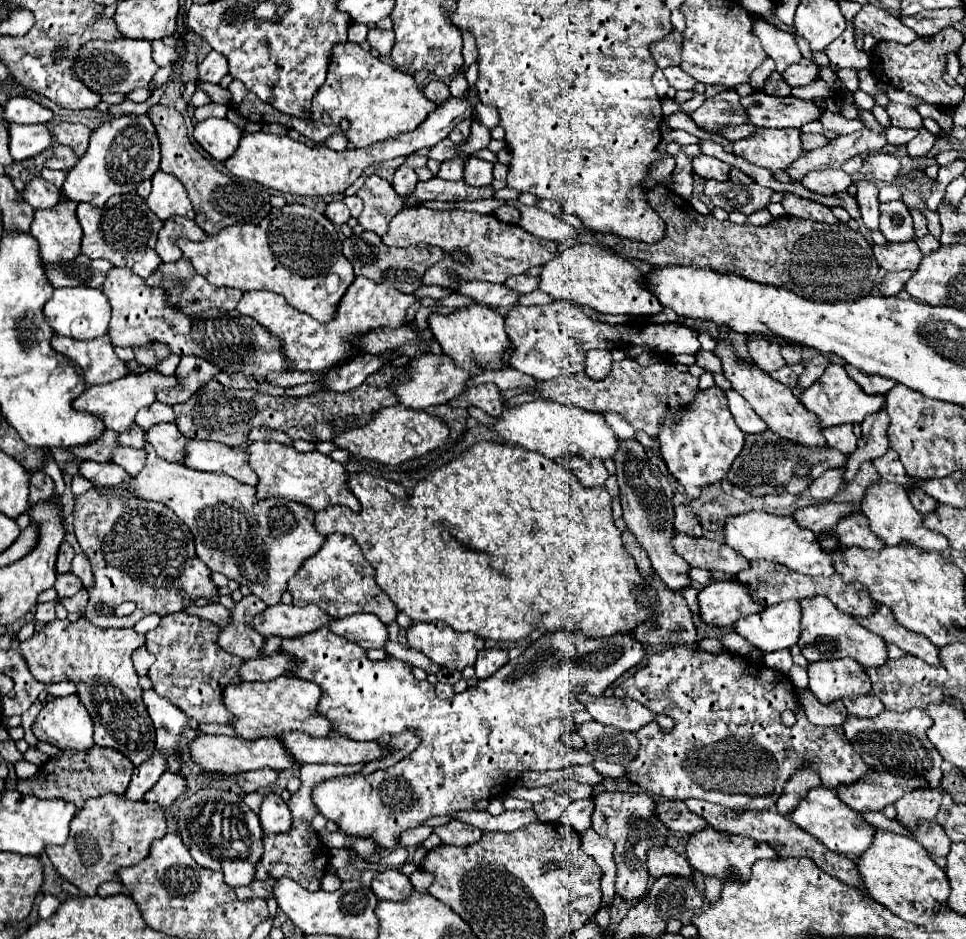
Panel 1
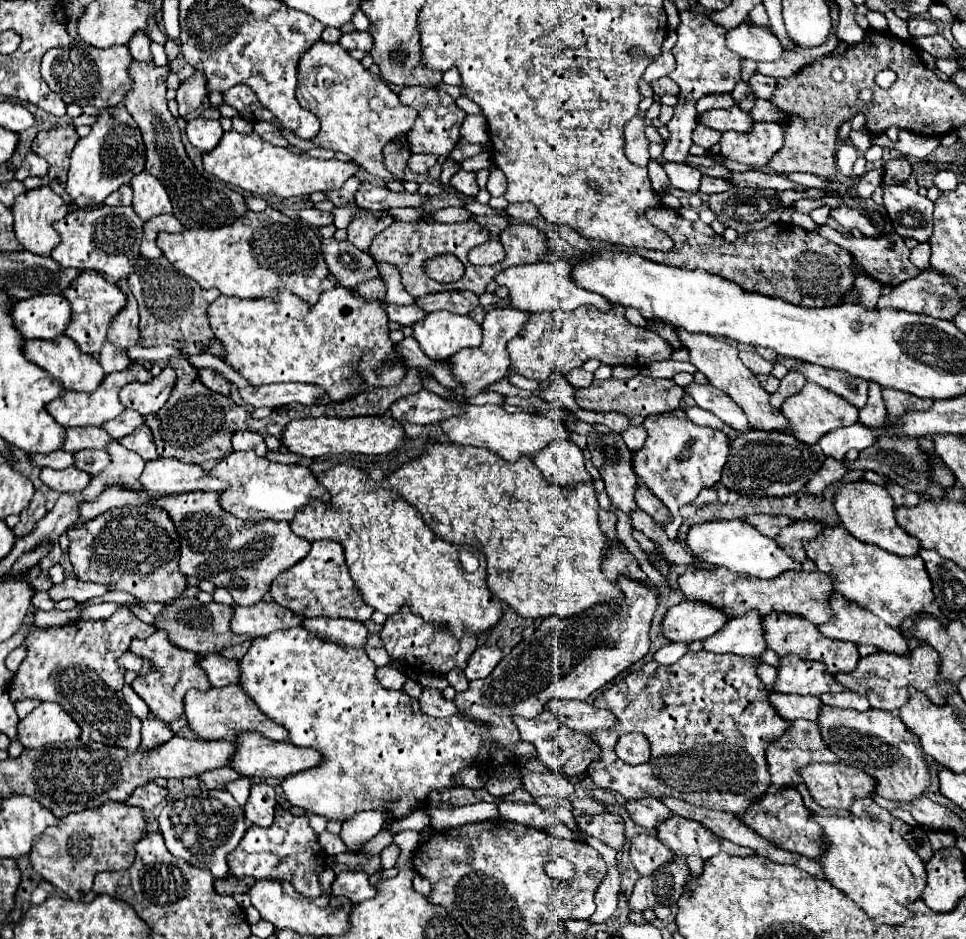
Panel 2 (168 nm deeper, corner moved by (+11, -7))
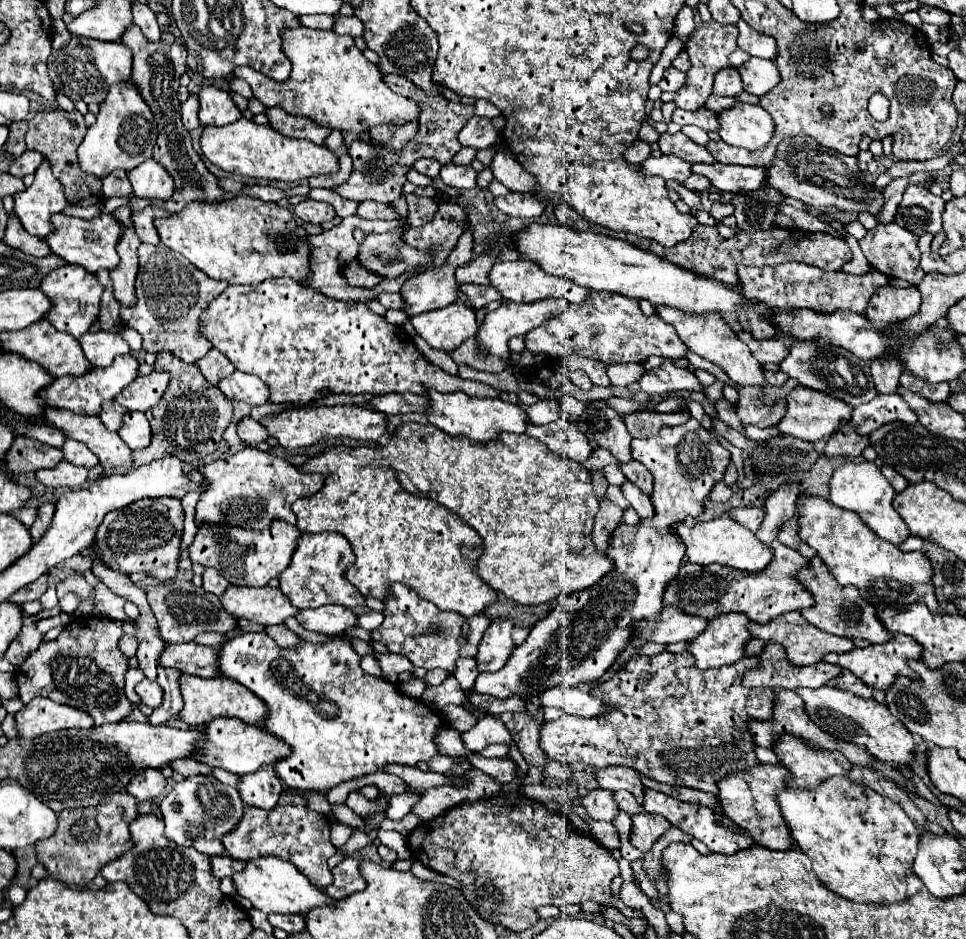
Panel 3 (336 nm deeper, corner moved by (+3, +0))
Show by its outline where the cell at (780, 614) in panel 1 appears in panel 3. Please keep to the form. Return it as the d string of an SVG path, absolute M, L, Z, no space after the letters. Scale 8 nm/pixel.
M724 614L710 620L708 628L690 642L690 652L696 656L696 666L720 668L734 664L746 656L746 646L752 640L746 614Z

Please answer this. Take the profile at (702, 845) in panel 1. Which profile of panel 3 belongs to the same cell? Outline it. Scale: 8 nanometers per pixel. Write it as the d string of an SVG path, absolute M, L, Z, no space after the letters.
M646 790L646 798L644 798L644 810L650 814L658 814L664 816L672 826L684 830L686 834L692 834L696 840L704 842L712 852L724 852L724 854L732 854L738 850L744 850L748 846L752 846L752 838L748 838L748 834L736 834L736 830L732 830L732 826L728 826L728 822L724 822L724 818L716 820L716 812L712 812L706 806L700 804L690 804L690 802L682 802L676 800L668 794L656 792L656 790Z

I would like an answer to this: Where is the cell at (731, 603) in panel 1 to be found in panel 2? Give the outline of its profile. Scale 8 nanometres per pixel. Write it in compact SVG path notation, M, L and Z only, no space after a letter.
M692 601L678 603L668 609L662 619L662 635L670 643L692 643L702 641L728 621L718 609L708 609L708 605L692 605Z

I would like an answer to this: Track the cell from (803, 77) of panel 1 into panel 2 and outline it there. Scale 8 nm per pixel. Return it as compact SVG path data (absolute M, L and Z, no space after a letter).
M758 71L748 79L748 83L750 83L752 95L758 99L768 99L770 93L774 93L774 89L776 89L776 81L772 77L760 75Z

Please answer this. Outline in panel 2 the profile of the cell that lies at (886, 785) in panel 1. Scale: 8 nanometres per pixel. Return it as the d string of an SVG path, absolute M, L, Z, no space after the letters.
M812 763L798 769L816 805L826 809L850 809L854 797L870 797L876 781L858 767L842 763Z

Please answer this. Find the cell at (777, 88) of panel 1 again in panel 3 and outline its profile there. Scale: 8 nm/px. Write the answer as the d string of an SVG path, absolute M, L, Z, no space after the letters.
M712 94L712 96L706 100L706 106L722 112L722 110L732 108L736 102L738 102L738 98L720 98L720 96L714 96L714 94Z

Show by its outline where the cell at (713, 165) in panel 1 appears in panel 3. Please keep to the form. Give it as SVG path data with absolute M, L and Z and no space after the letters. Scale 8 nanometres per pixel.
M662 154L658 158L650 156L648 160L644 160L642 170L644 170L644 174L662 176L664 180L674 178L678 182L684 182L692 174L692 166L674 154Z

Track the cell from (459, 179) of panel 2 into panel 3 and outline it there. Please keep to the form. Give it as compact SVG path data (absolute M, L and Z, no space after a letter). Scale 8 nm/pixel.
M446 164L440 170L440 178L454 188L476 188L478 172L472 166L454 166Z

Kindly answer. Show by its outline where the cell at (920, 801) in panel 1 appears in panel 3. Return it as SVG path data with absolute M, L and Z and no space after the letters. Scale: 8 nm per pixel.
M822 686L816 690L800 688L800 690L796 690L796 694L804 700L812 722L816 722L822 730L830 732L834 738L840 738L840 740L852 742L852 744L860 744L876 758L894 762L900 768L912 768L912 764L916 760L914 738L908 732L908 728L896 716L890 714L886 704L880 704L874 698L866 700L852 692L836 690L832 686Z

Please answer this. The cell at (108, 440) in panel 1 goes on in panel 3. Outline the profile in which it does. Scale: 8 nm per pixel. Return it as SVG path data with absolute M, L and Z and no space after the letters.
M18 436L6 454L6 466L12 476L20 472L36 472L40 468L52 468L62 460L64 456L60 448L42 446L42 442L36 442L36 438L28 436Z

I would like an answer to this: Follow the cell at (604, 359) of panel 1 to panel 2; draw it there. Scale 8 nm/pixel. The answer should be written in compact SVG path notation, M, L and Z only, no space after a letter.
M572 369L566 373L566 381L574 387L574 389L582 389L582 387L588 387L592 383L594 375L592 373L586 373L584 369Z

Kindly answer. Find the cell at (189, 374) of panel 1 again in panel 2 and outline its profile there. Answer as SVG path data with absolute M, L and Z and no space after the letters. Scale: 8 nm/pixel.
M162 369L158 377L148 383L128 383L120 389L120 403L128 409L138 411L140 415L156 413L172 393L172 381L176 379L174 369Z

